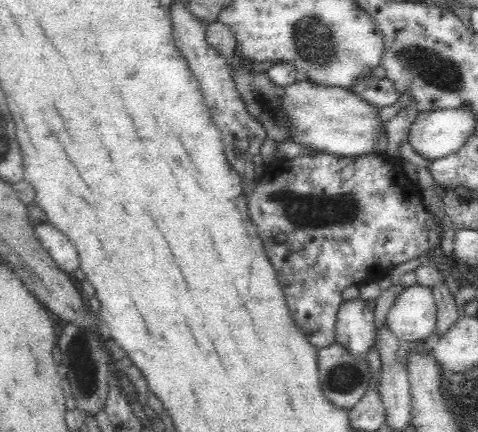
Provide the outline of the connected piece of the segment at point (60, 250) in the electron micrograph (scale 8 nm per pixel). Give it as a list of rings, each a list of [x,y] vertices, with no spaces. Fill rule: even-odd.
[[[46,222],[34,227],[34,231],[40,245],[50,254],[57,266],[72,276],[80,267],[80,258],[72,242]]]

